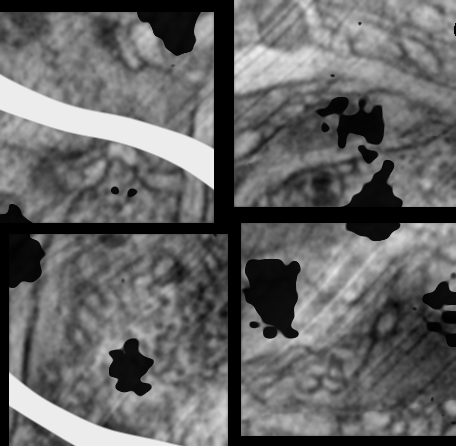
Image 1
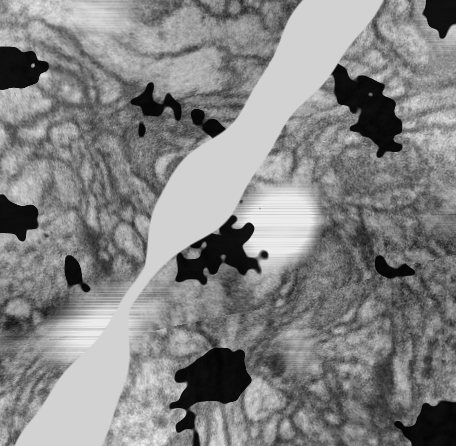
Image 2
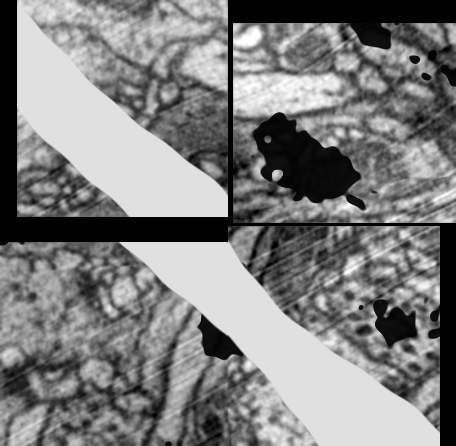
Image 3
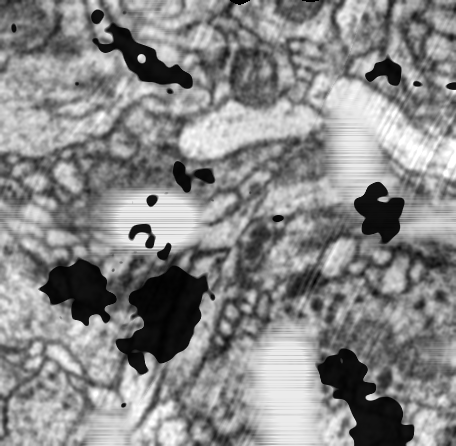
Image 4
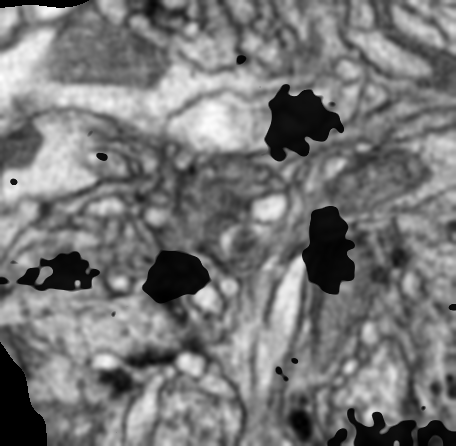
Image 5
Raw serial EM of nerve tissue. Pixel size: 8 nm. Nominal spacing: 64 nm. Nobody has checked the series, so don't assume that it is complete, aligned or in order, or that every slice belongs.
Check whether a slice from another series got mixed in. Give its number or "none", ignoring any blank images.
none

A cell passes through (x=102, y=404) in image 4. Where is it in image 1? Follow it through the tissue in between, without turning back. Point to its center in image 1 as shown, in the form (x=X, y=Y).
(x=174, y=182)

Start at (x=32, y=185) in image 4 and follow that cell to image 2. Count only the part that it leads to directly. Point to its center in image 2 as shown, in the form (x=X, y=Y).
(x=64, y=133)

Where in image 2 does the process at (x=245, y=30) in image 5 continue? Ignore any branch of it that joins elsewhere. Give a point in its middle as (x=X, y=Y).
(x=252, y=0)

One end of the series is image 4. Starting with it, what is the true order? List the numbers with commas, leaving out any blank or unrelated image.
4, 1, 3, 5, 2

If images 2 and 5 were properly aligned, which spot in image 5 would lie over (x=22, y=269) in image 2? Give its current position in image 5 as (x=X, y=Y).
(x=87, y=327)

